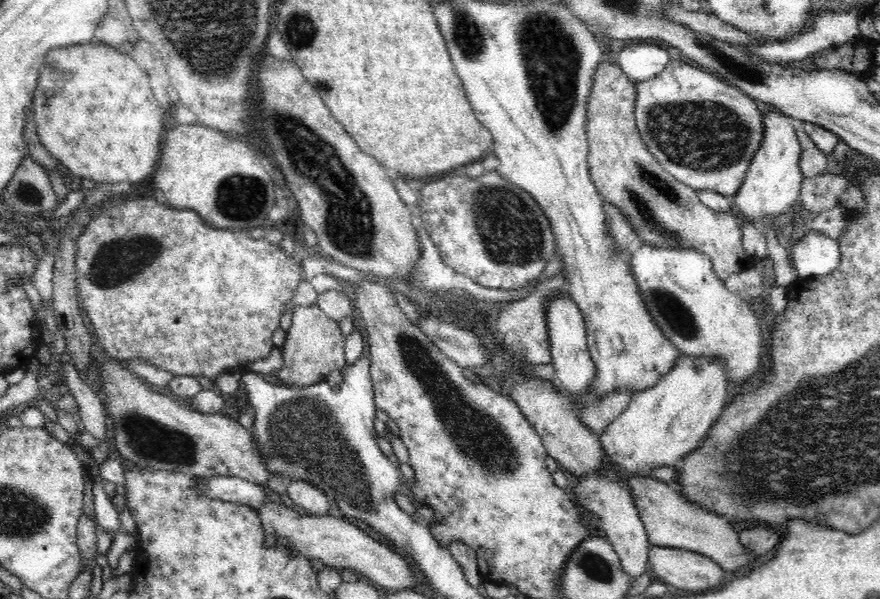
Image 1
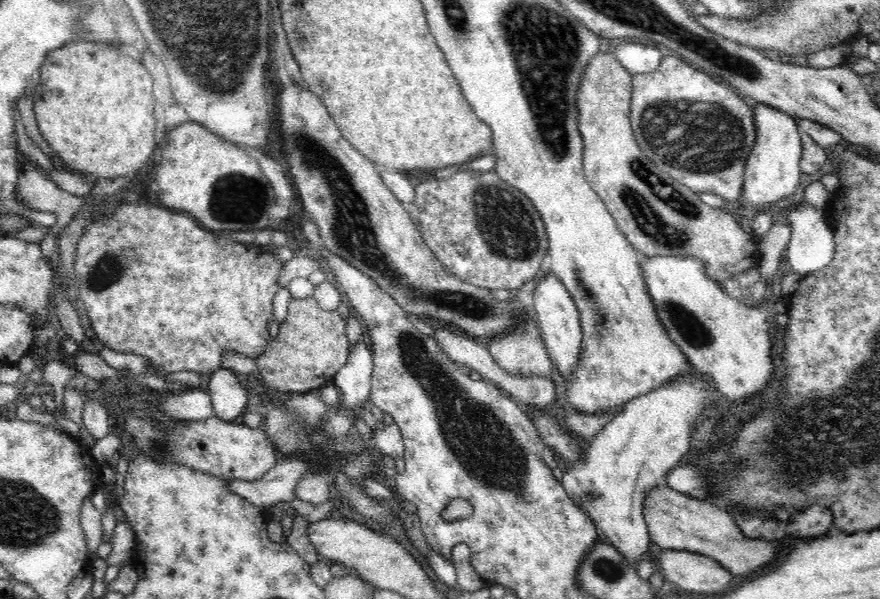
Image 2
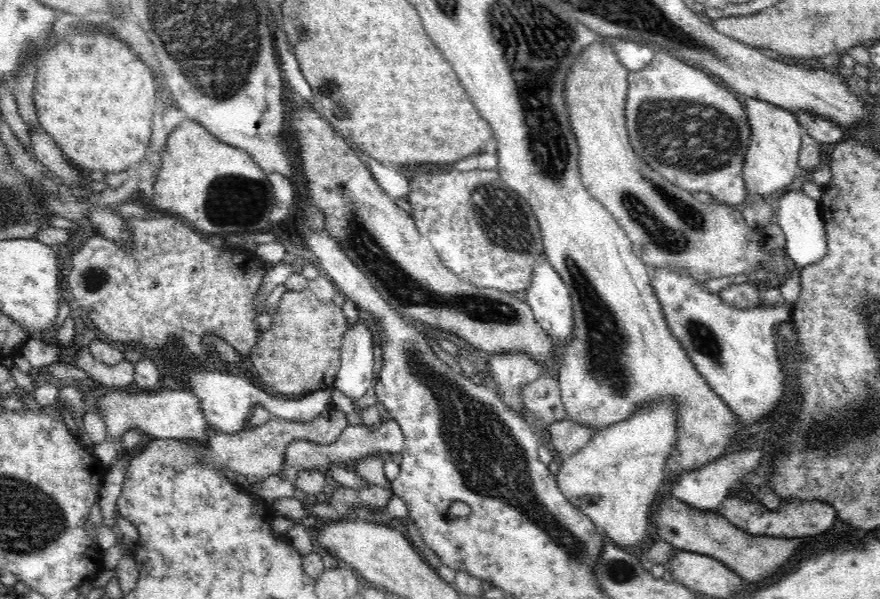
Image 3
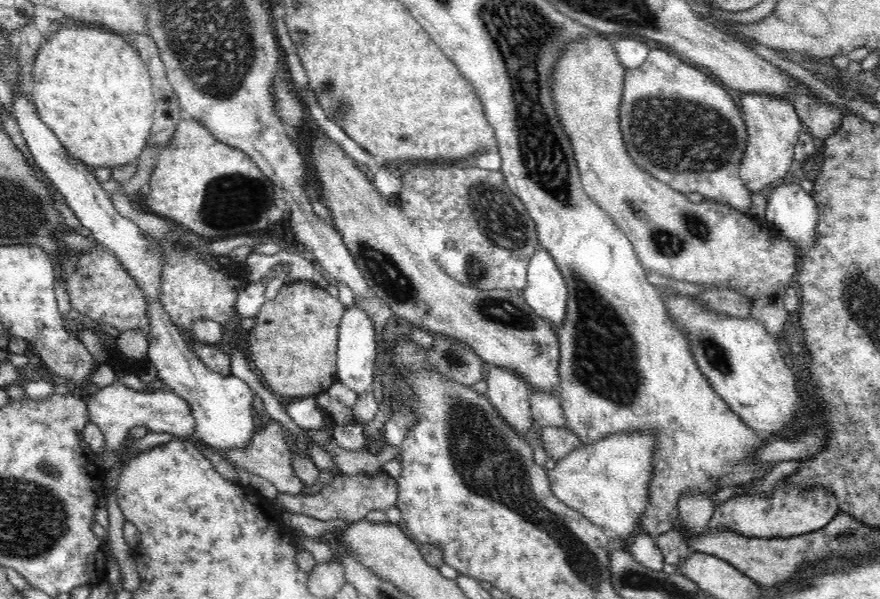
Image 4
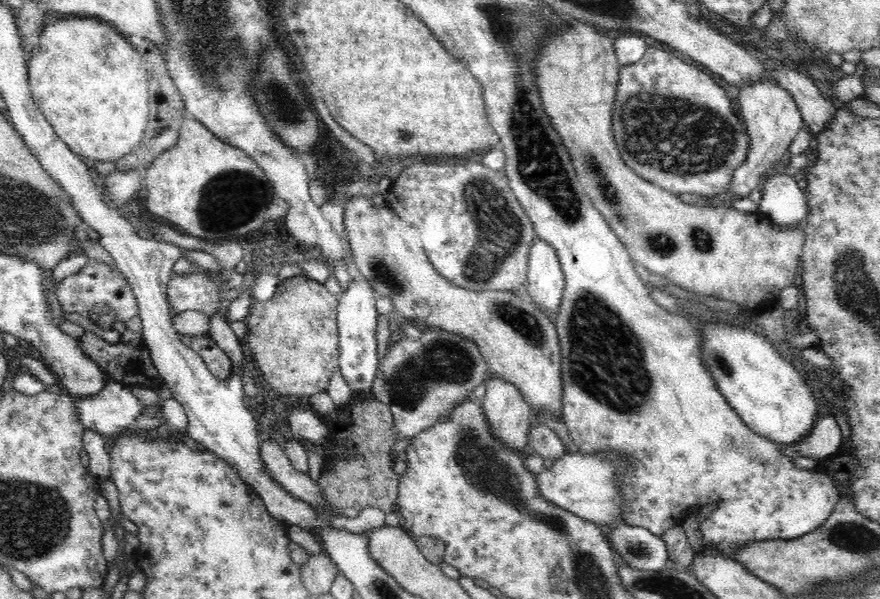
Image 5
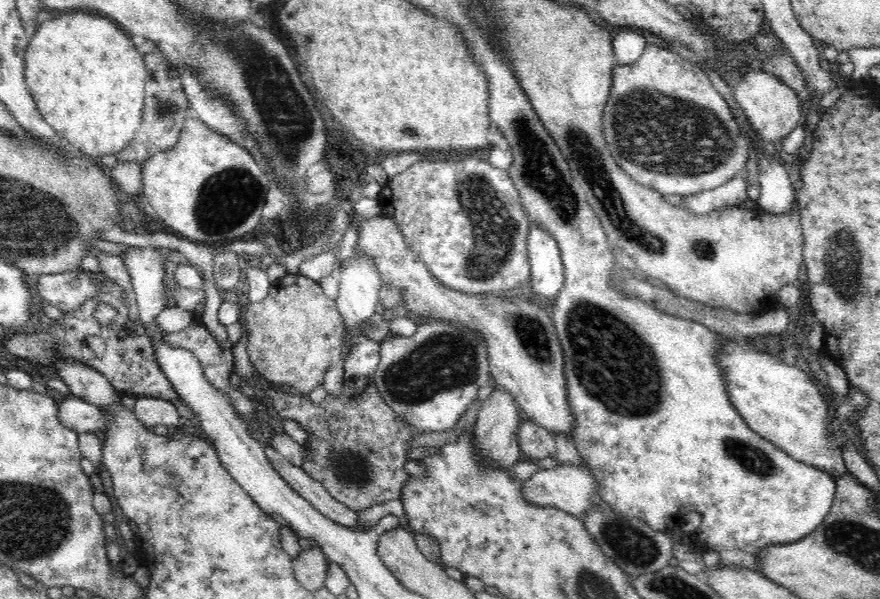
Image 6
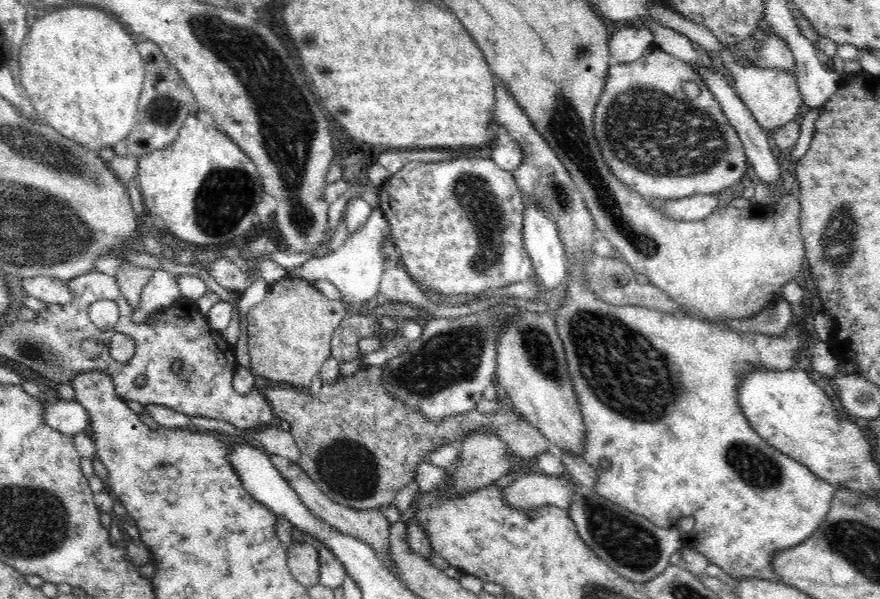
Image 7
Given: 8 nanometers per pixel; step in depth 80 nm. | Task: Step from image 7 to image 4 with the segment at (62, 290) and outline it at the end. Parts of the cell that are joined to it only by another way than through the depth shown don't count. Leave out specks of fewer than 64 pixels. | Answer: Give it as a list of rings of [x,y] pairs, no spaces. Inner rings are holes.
[[[100,243],[88,252],[82,253],[76,270],[66,281],[66,290],[74,315],[88,318],[102,326],[112,326],[118,332],[141,330],[150,339],[150,319],[148,319],[148,299],[140,289],[140,283],[126,271],[116,255]]]

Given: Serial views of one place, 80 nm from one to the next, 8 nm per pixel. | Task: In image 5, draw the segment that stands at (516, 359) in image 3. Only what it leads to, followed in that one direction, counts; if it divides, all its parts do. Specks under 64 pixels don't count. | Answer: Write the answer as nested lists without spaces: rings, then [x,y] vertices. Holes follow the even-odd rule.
[[[496,375],[494,378],[489,378],[482,406],[487,415],[492,435],[496,439],[500,439],[511,450],[517,450],[517,452],[521,452],[526,456],[533,454],[529,450],[528,433],[530,433],[531,426],[534,424],[535,414],[531,410],[529,403],[523,398],[523,393],[520,392],[518,387],[510,382],[505,382],[504,379]]]

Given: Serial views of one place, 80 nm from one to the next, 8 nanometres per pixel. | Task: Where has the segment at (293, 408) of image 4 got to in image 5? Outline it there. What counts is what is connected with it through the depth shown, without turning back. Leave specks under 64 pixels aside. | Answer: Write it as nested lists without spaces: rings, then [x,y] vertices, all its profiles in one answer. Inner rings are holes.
[[[296,410],[287,418],[294,439],[307,438],[315,445],[322,445],[330,434],[327,422],[312,410]]]

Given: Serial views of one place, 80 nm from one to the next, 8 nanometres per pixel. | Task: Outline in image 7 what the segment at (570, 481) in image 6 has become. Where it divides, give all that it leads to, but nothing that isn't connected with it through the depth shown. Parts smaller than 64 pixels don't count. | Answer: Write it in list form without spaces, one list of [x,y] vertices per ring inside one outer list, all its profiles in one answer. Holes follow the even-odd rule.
[[[533,473],[520,476],[504,490],[504,501],[520,510],[534,510],[554,504],[568,511],[574,496],[572,485],[564,477]]]

